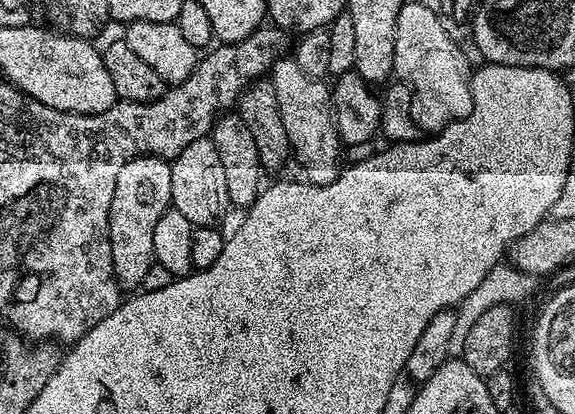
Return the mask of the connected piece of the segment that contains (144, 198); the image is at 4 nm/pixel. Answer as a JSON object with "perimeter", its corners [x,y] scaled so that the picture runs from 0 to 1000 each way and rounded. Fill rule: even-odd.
{"perimeter":[[[242,377],[212,401],[205,440],[198,440],[198,478],[191,488],[191,614],[202,679],[217,698],[235,698],[249,681],[271,616],[268,546],[299,488],[299,401],[280,377]]]}

